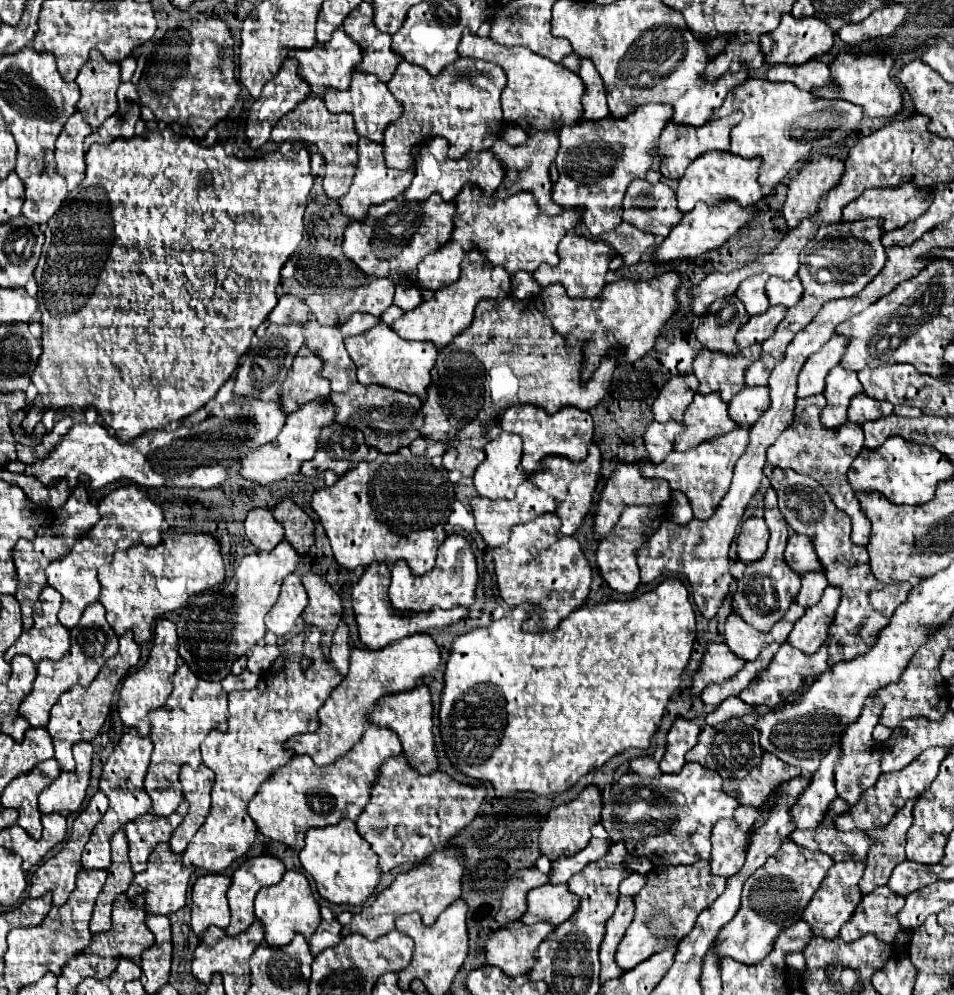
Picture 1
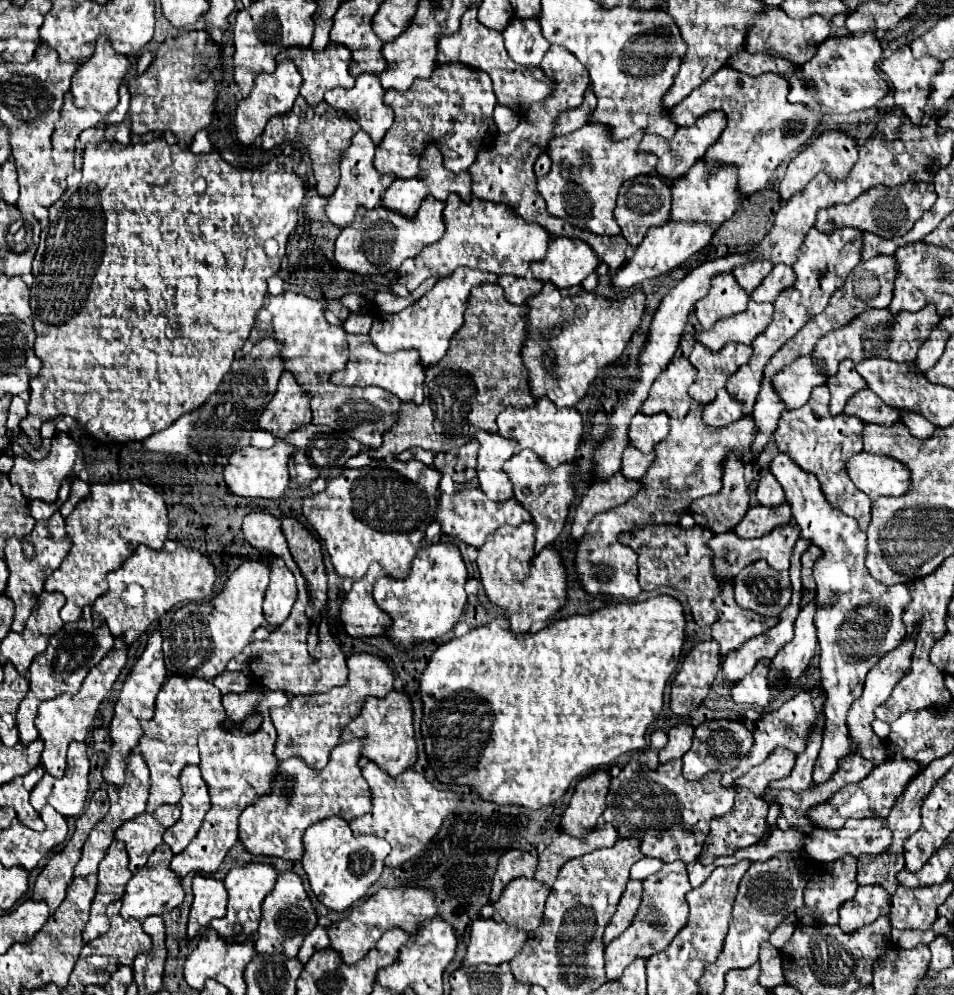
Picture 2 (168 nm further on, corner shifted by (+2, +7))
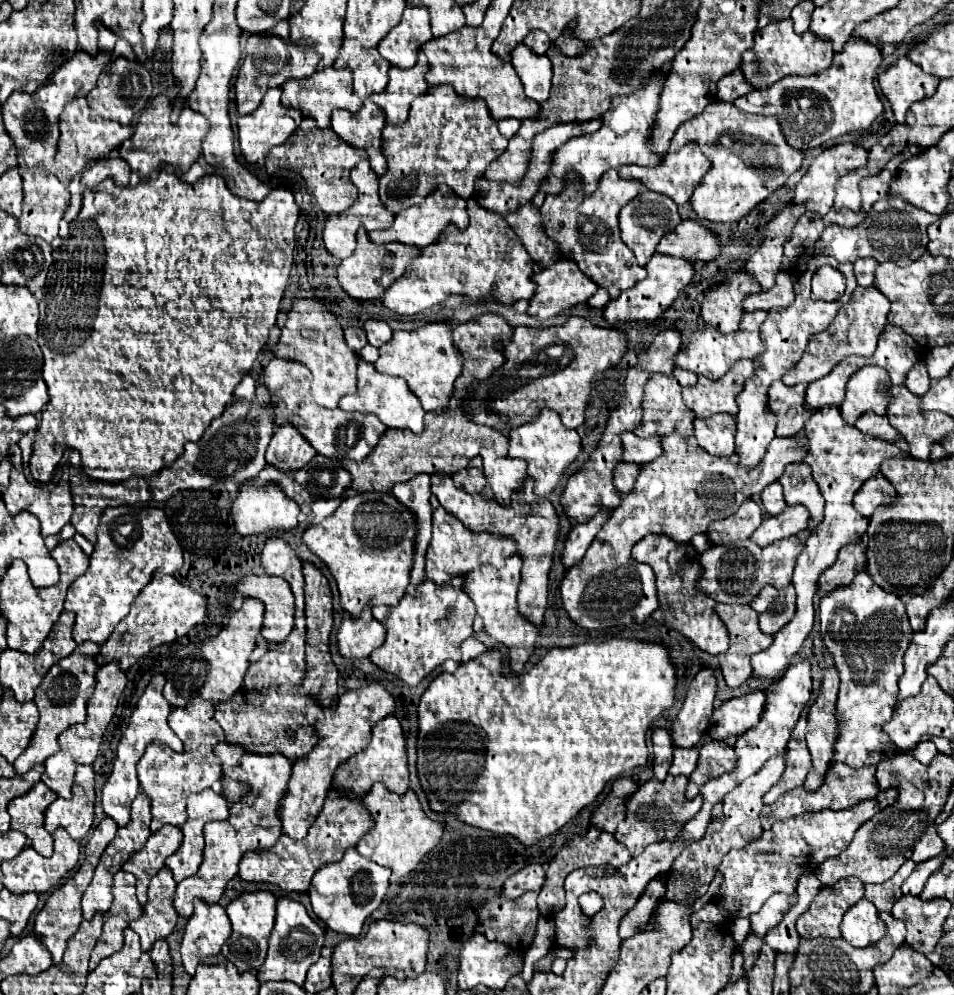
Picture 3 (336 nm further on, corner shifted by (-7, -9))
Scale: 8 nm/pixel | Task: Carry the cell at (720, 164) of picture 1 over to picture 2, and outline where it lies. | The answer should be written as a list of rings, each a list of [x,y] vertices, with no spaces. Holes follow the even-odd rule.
[[[699,160],[685,178],[673,182],[671,194],[673,194],[673,204],[669,212],[669,220],[673,222],[705,222],[711,226],[721,226],[725,220],[729,220],[739,206],[739,192],[737,192],[737,170],[733,166],[717,168],[715,174],[707,176],[705,174],[707,166],[703,160]]]

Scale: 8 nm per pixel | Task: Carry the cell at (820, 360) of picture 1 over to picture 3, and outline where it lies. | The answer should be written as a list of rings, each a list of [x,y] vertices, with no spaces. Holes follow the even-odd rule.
[[[776,380],[772,388],[768,390],[770,408],[776,412],[778,424],[776,424],[776,436],[794,436],[798,434],[808,418],[816,412],[814,408],[806,408],[806,386],[786,386],[782,380]]]

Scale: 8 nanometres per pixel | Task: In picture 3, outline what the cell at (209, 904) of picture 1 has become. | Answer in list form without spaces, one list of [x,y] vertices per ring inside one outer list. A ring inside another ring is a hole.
[[[196,900],[194,914],[186,924],[182,938],[182,964],[188,974],[196,972],[196,966],[208,956],[218,954],[222,944],[230,936],[230,918],[220,904],[208,904]]]

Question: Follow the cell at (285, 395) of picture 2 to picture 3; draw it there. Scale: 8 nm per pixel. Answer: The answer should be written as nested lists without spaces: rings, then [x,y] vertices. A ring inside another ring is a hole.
[[[292,424],[278,426],[266,450],[266,462],[280,470],[302,468],[314,456],[316,456],[316,450]]]

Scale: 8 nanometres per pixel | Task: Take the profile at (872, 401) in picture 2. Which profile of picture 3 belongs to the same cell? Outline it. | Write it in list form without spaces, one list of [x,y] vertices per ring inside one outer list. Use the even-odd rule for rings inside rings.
[[[866,412],[864,416],[860,416],[854,424],[860,432],[868,434],[868,436],[874,436],[874,438],[882,438],[890,444],[894,444],[896,448],[900,448],[902,452],[908,452],[908,444],[906,440],[900,436],[900,432],[896,432],[896,428],[892,428],[888,424],[888,418],[886,416],[878,416],[874,412]]]

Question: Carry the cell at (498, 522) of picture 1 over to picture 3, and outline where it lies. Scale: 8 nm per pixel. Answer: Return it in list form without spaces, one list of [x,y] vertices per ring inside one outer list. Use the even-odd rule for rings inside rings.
[[[436,508],[432,514],[432,540],[426,556],[426,576],[436,584],[450,582],[454,574],[466,574],[486,562],[494,566],[504,566],[504,560],[516,552],[516,540],[510,536],[494,536],[492,532],[472,532],[456,516],[444,508]]]

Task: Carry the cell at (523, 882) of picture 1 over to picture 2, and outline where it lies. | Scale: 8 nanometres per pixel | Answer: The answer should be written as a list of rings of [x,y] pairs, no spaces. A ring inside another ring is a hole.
[[[511,850],[511,852],[505,852],[501,858],[499,858],[499,868],[493,876],[493,888],[491,888],[491,902],[497,900],[501,896],[501,892],[505,890],[505,886],[523,876],[523,878],[533,878],[533,872],[535,872],[535,864],[537,864],[537,858],[533,858],[529,852],[521,852],[521,850]]]

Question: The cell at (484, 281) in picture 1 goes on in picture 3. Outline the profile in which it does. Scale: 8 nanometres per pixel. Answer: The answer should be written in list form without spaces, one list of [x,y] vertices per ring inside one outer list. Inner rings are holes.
[[[428,322],[416,330],[396,330],[392,340],[380,346],[380,358],[374,366],[382,374],[404,378],[426,410],[444,410],[464,364],[452,340],[452,330],[450,322]]]

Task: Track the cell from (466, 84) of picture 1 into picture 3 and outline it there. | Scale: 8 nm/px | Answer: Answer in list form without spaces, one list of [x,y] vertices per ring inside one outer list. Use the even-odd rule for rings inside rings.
[[[448,84],[432,86],[428,96],[412,102],[412,112],[404,124],[384,128],[388,170],[380,176],[380,198],[394,214],[420,204],[440,184],[448,184],[460,198],[468,200],[474,194],[476,178],[482,176],[482,166],[496,160],[506,142],[482,98],[460,96]]]

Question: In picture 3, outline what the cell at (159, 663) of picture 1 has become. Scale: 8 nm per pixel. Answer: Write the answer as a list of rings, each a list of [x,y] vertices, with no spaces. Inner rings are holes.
[[[148,686],[142,694],[142,698],[138,700],[134,712],[132,712],[132,718],[128,722],[128,728],[124,732],[124,736],[120,738],[120,744],[118,744],[118,750],[116,750],[116,760],[114,760],[114,770],[110,774],[110,778],[106,780],[106,784],[102,786],[102,810],[106,816],[112,816],[118,826],[126,826],[128,820],[130,820],[130,804],[132,800],[136,798],[136,794],[140,792],[140,782],[138,782],[138,774],[136,774],[136,764],[138,760],[142,758],[146,746],[152,742],[152,740],[158,740],[161,743],[167,745],[176,752],[182,752],[182,742],[178,740],[178,736],[172,732],[168,725],[170,714],[170,704],[168,700],[164,698],[164,694],[152,686]]]

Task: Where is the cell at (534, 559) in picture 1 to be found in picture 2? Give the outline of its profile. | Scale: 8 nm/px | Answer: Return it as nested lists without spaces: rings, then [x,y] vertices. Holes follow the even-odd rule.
[[[531,522],[521,526],[501,526],[497,532],[479,548],[477,568],[479,578],[491,604],[505,610],[511,622],[511,632],[529,632],[533,622],[549,620],[565,604],[565,568],[555,548],[545,548],[539,554],[533,550],[535,528]]]

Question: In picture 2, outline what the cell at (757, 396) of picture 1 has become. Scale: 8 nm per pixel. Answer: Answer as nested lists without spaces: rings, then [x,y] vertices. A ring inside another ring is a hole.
[[[727,390],[719,392],[719,396],[703,406],[703,422],[711,428],[725,428],[727,424],[735,422],[741,418],[741,404],[733,400]]]

